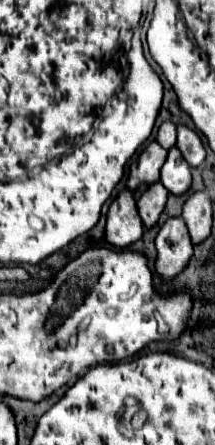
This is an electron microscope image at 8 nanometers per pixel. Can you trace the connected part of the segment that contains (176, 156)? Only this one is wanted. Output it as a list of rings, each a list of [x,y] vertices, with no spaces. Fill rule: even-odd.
[[[173,147],[169,151],[167,161],[161,167],[161,183],[175,197],[185,195],[189,191],[189,187],[191,187],[191,169],[183,161],[183,157],[181,157],[177,147]]]

